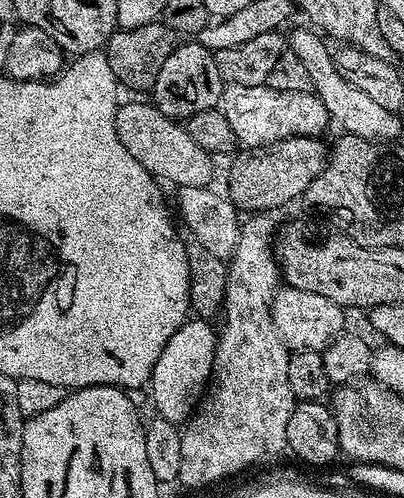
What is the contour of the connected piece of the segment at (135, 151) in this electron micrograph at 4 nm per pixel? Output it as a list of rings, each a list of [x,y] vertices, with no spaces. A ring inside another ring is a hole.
[[[150,100],[147,101],[127,101],[115,110],[115,126],[117,127],[117,139],[121,139],[125,151],[145,167],[145,171],[152,173],[160,182],[168,181],[172,187],[201,187],[202,185],[210,186],[211,182],[211,161],[212,154],[207,153],[201,147],[197,147],[197,142],[193,140],[193,135],[178,120],[166,117],[155,104]]]

